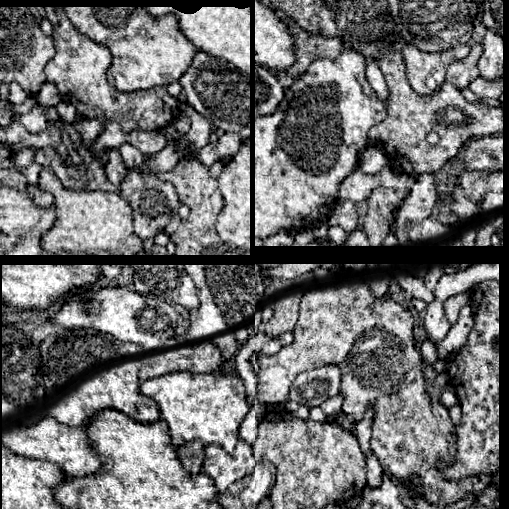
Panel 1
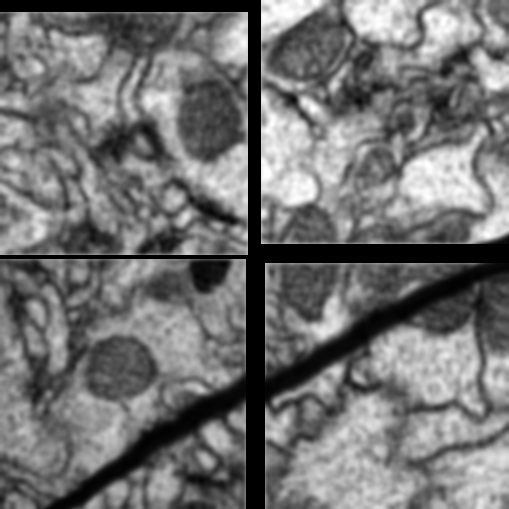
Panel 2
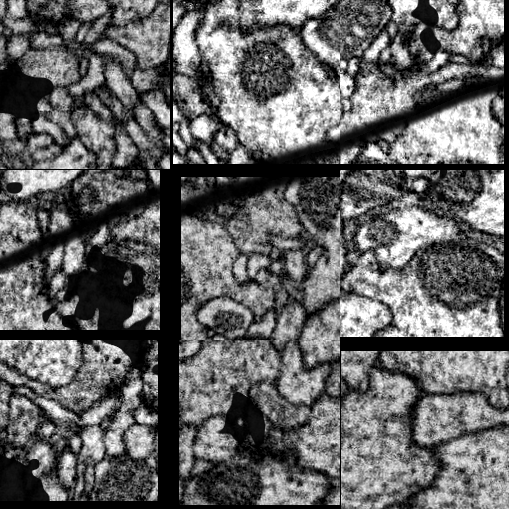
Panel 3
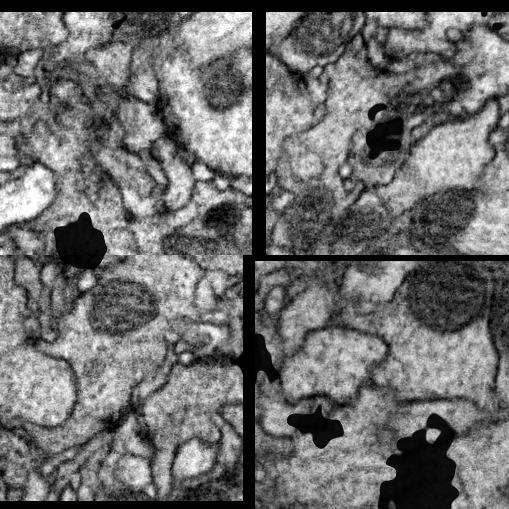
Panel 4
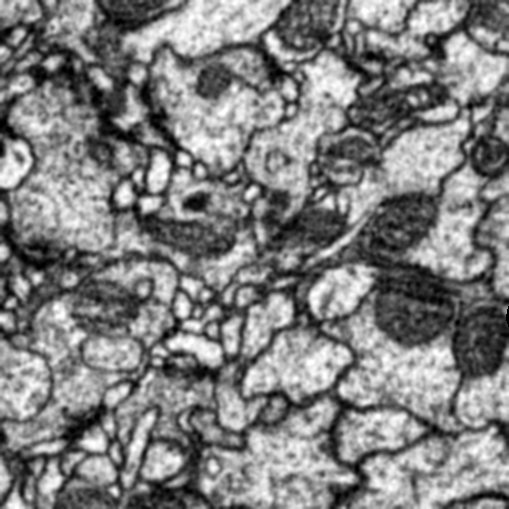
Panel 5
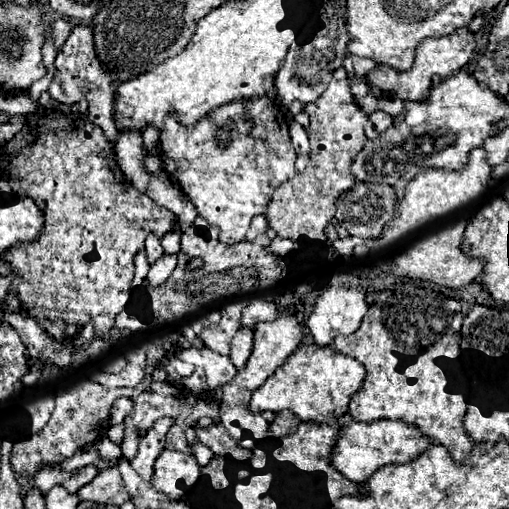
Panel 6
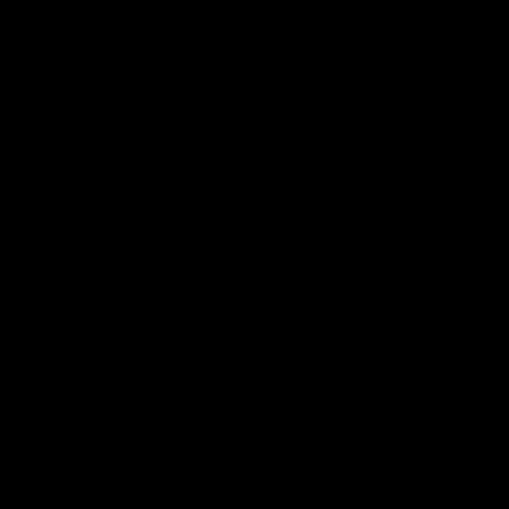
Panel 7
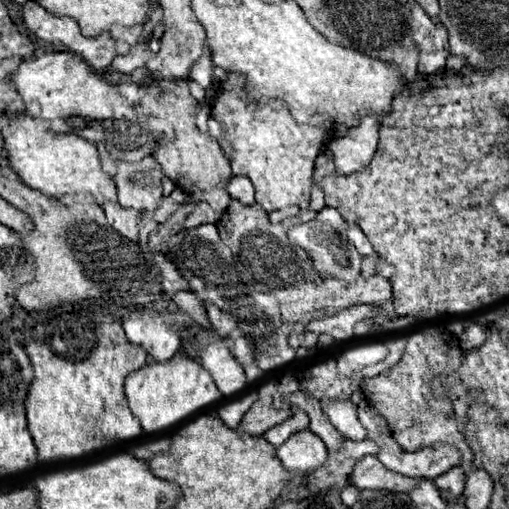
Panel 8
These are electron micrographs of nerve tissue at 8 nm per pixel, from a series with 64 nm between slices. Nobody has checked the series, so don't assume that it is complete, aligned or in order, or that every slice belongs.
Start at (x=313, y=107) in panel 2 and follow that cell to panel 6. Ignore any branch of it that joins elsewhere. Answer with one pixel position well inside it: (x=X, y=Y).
(x=300, y=137)

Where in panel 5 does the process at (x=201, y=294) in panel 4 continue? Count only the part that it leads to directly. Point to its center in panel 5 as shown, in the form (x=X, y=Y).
(x=182, y=304)

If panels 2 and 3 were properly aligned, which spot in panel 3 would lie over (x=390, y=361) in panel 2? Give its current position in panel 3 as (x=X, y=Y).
(x=413, y=330)

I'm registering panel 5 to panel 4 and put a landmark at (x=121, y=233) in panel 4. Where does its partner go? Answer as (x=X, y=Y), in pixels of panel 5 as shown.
(x=99, y=213)

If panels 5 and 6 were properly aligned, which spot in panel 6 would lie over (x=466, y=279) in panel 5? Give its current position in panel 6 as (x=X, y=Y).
(x=467, y=277)

